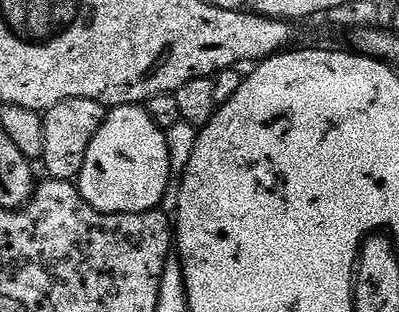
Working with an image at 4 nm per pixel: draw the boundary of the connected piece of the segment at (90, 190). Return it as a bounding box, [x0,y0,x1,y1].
[77,105,171,214]

